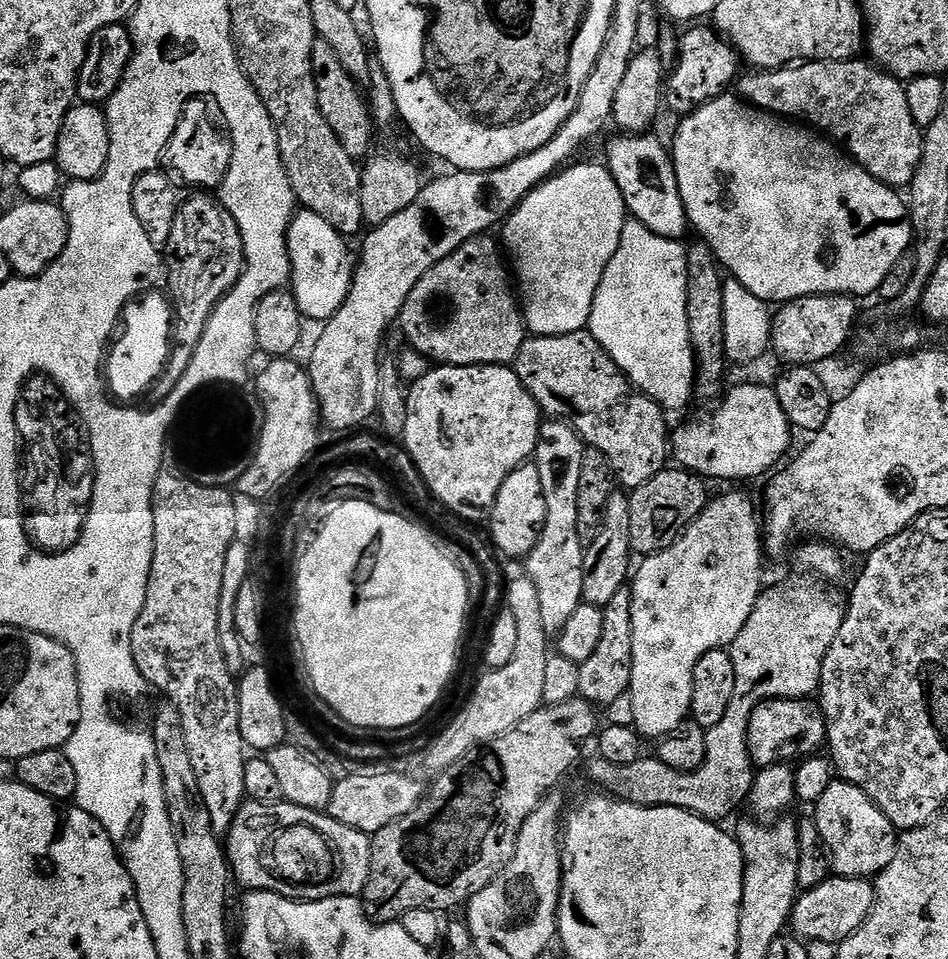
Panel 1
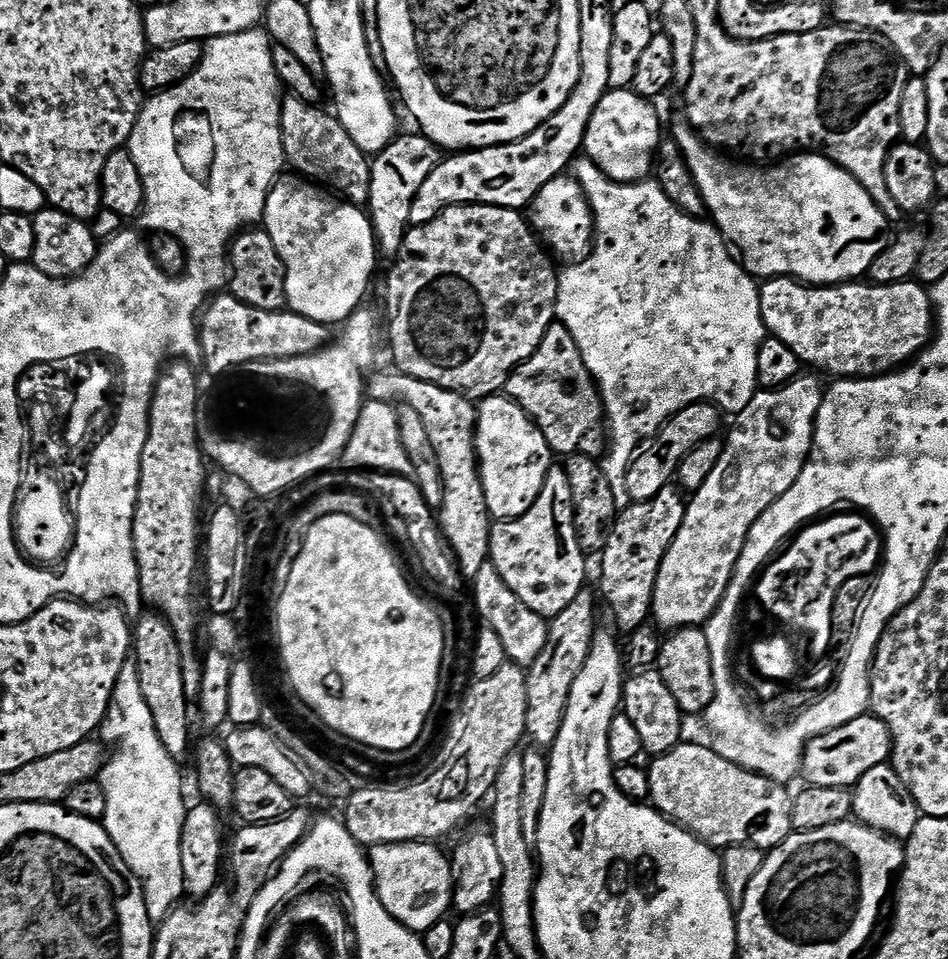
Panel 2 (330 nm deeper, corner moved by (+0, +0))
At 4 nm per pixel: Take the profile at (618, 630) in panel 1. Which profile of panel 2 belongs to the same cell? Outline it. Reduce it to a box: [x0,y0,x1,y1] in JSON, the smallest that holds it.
[599,486,686,634]

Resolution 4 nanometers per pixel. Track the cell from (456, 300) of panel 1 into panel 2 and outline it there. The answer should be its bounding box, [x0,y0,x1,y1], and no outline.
[388,204,560,402]

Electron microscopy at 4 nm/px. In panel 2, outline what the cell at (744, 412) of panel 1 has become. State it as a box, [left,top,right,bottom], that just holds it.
[623,404,722,500]

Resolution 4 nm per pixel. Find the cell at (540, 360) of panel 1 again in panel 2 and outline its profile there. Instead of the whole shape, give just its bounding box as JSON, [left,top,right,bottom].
[506,322,606,458]

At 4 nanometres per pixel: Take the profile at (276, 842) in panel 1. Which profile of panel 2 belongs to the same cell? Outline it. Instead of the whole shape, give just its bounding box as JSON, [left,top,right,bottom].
[367,840,454,934]

